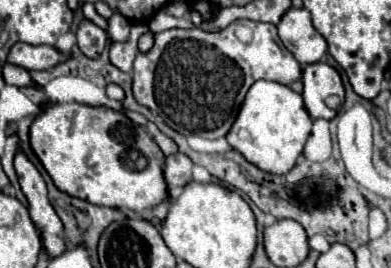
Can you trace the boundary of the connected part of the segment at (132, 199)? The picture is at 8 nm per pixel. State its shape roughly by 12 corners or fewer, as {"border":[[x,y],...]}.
{"border":[[45,102],[29,144],[53,184],[141,212],[163,152],[113,108]]}

